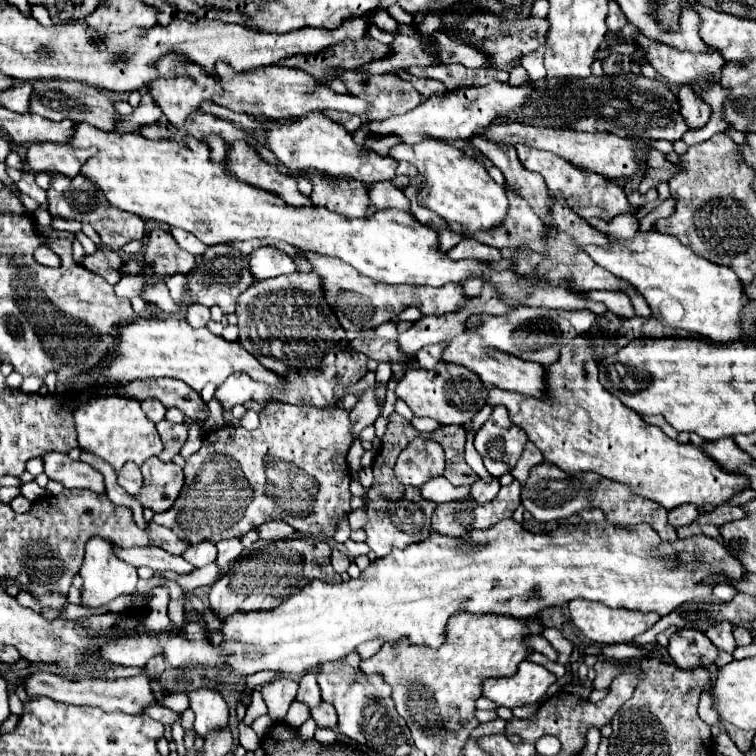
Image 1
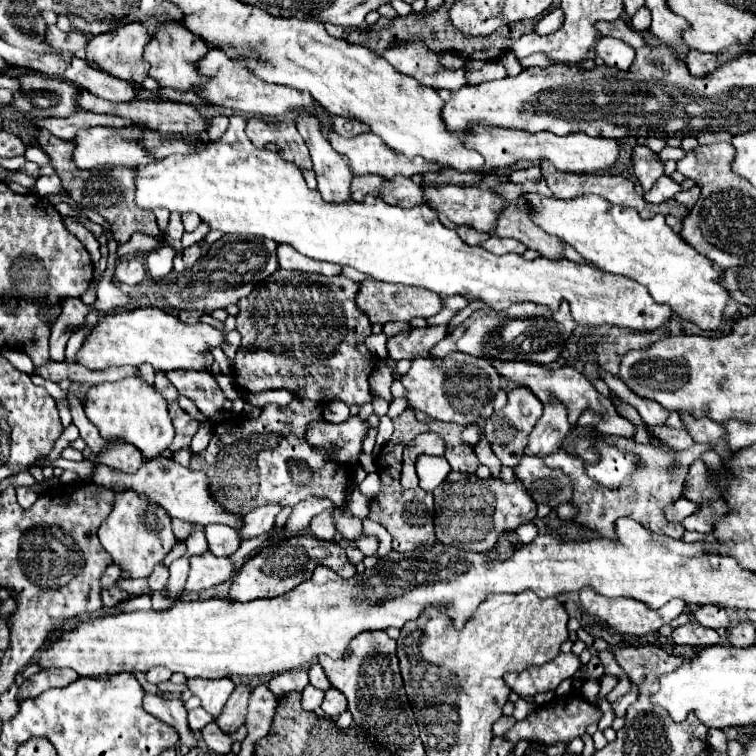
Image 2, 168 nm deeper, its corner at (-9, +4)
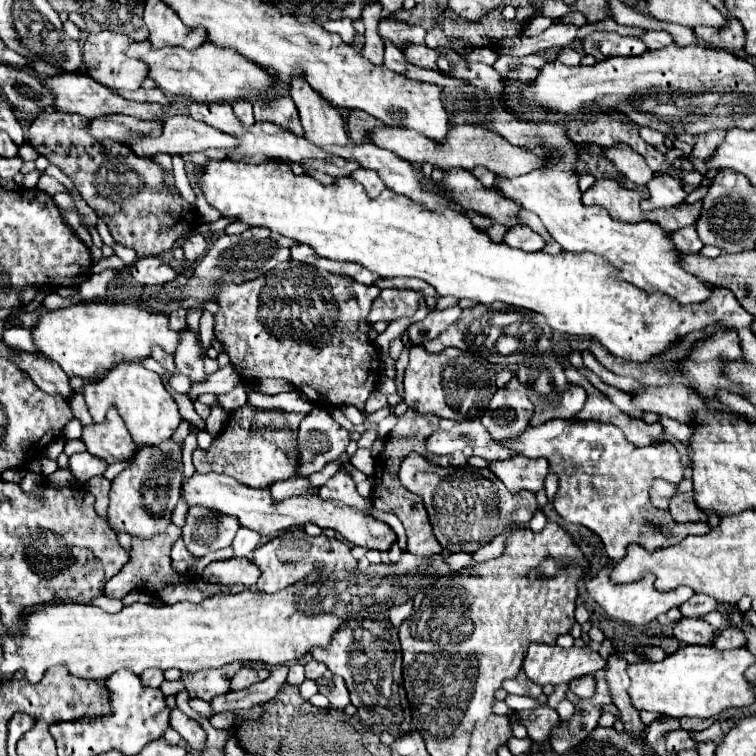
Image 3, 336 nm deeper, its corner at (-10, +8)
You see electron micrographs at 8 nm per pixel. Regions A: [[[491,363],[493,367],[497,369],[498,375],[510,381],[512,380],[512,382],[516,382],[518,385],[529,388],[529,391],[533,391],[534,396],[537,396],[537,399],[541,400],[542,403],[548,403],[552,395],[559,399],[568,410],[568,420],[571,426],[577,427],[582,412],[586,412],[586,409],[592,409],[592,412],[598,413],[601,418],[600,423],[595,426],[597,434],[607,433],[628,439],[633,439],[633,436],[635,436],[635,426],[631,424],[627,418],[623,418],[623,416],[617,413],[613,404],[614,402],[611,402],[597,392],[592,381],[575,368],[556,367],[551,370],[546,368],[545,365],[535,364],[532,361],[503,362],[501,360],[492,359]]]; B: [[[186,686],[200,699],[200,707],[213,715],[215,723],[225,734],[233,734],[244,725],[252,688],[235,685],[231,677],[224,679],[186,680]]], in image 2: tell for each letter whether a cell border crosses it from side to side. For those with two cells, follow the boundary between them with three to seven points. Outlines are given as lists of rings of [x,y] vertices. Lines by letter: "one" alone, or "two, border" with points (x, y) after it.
A: one
B: two, border (235, 685), (228, 695), (222, 710), (214, 718)

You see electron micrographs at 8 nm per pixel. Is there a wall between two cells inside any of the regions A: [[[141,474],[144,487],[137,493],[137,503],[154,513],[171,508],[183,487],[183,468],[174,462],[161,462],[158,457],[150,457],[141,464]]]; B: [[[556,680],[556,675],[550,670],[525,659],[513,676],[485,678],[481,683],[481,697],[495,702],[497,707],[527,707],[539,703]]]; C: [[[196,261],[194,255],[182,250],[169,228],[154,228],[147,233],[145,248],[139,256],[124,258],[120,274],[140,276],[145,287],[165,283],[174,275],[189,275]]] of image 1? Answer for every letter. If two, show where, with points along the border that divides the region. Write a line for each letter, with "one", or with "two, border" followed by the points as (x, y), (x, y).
A: one
B: one
C: one

